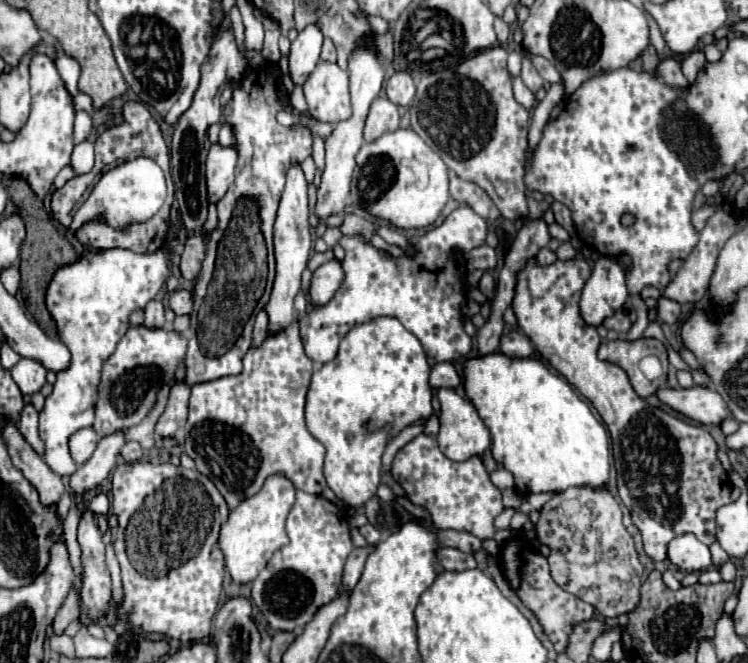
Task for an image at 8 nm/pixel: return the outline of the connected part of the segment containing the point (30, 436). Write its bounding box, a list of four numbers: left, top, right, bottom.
[17,404,43,454]

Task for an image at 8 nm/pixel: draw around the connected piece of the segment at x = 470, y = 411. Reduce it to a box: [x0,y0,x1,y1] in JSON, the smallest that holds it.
[437,388,491,460]

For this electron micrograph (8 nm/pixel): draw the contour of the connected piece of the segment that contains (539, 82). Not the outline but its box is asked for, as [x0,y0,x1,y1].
[521,52,543,94]

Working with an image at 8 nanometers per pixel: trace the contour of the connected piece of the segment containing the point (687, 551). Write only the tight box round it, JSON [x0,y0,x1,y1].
[669,534,711,572]

